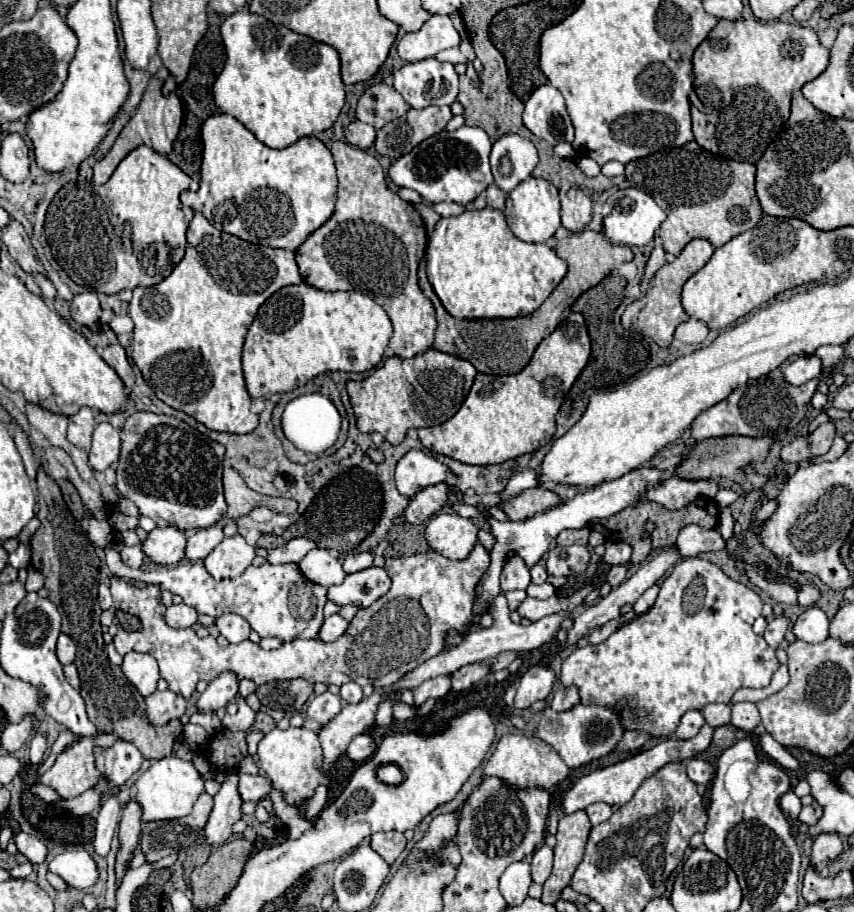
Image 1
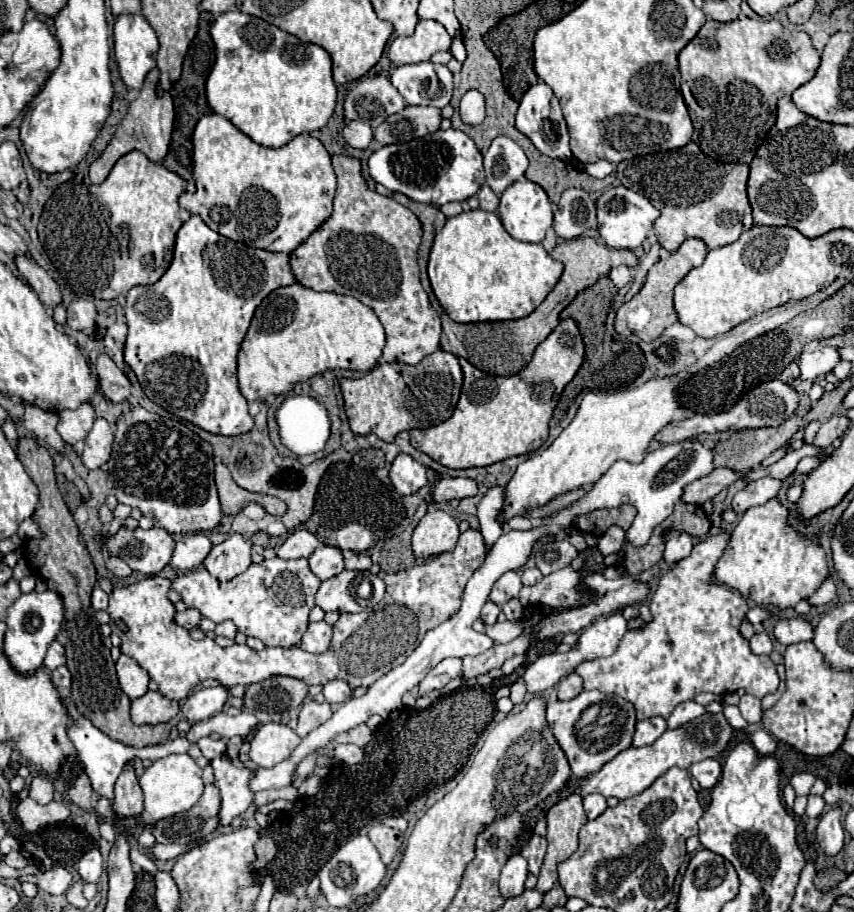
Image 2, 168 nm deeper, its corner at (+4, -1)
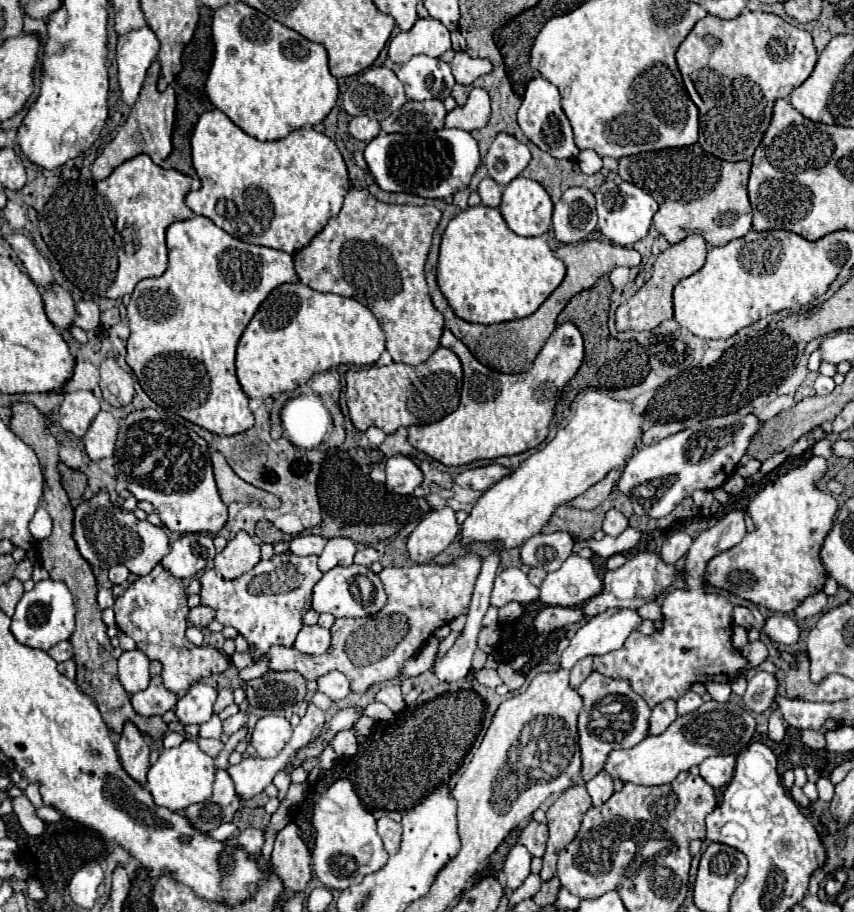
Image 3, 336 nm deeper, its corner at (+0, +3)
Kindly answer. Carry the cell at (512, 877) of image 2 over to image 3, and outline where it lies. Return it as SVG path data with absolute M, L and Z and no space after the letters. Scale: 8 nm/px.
M513 845L511 851L507 853L505 857L505 867L503 867L503 873L505 873L505 885L513 891L517 889L525 877L531 873L529 871L529 865L531 865L531 855L527 851L525 845Z

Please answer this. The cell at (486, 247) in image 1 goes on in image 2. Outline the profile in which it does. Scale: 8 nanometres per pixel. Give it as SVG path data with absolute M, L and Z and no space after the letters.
M483 209L467 211L449 217L445 227L435 235L429 255L429 279L435 297L447 315L457 323L481 323L481 321L507 321L521 319L533 313L547 293L555 287L563 273L563 263L555 261L541 243L523 243L513 239L497 213Z

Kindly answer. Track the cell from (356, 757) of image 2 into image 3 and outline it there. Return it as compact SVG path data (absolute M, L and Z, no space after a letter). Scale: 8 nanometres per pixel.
M339 731L331 745L339 757L351 757L357 753L357 737L353 731Z

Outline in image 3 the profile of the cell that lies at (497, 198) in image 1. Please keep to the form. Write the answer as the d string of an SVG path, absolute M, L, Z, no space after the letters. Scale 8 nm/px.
M485 177L479 183L477 193L479 193L483 205L487 205L487 207L499 207L499 203L501 203L501 187L491 177Z

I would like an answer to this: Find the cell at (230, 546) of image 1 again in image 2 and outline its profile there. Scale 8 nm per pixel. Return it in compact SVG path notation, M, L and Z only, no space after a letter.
M229 535L223 543L215 545L203 561L211 577L219 581L229 581L241 575L251 565L251 543L243 535Z

